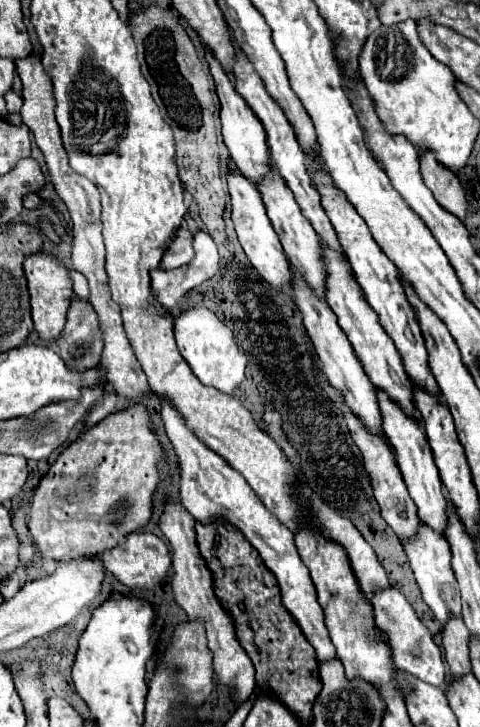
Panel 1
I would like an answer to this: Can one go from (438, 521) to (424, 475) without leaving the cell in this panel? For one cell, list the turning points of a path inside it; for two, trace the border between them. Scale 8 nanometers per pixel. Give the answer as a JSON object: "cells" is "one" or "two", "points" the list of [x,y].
{"cells":"one","points":[[434,498]]}

